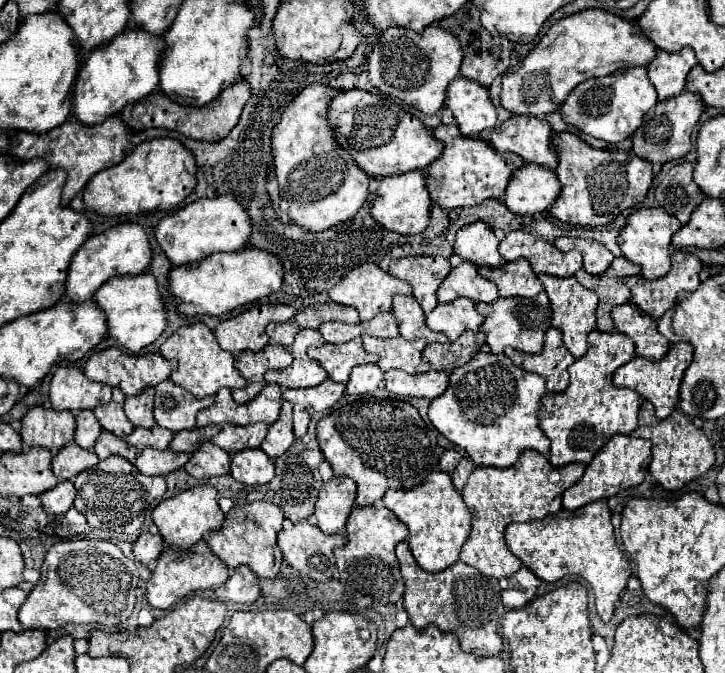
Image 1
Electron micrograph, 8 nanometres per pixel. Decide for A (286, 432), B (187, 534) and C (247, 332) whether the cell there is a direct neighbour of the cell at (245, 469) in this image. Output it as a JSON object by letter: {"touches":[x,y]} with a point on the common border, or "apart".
{"A":{"touches":[266,453]},"B":"apart","C":"apart"}

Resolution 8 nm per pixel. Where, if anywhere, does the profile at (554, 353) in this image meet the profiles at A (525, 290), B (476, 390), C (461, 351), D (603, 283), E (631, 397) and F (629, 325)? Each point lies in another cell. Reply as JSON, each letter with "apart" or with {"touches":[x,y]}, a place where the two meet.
{"A":"apart","B":{"touches":[527,370]},"C":"apart","D":"apart","E":{"touches":[569,380]},"F":"apart"}

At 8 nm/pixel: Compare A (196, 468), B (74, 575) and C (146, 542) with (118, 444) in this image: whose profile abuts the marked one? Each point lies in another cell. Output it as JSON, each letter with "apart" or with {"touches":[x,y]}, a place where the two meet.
{"A":"apart","B":"apart","C":"apart"}

